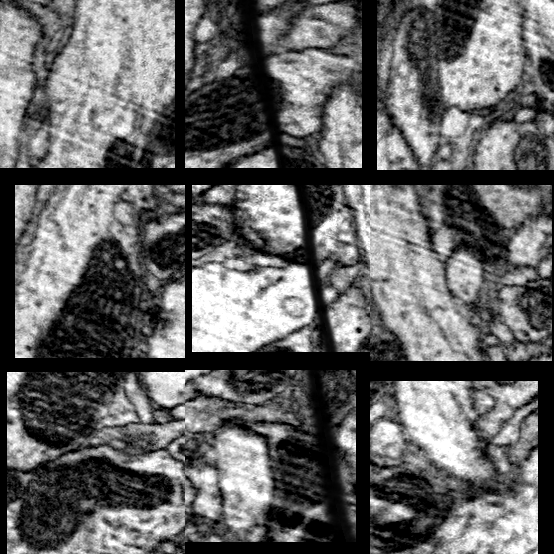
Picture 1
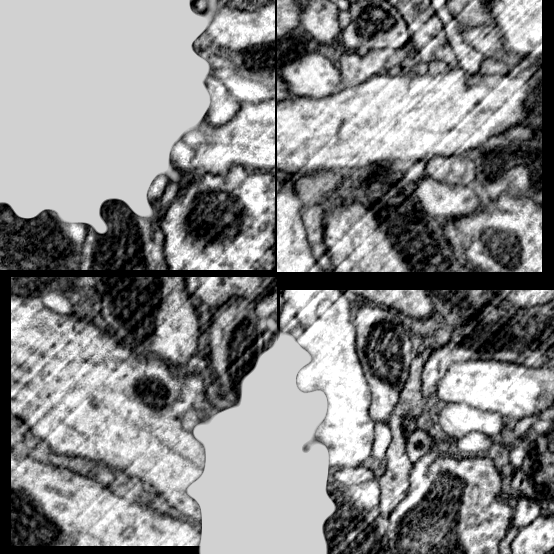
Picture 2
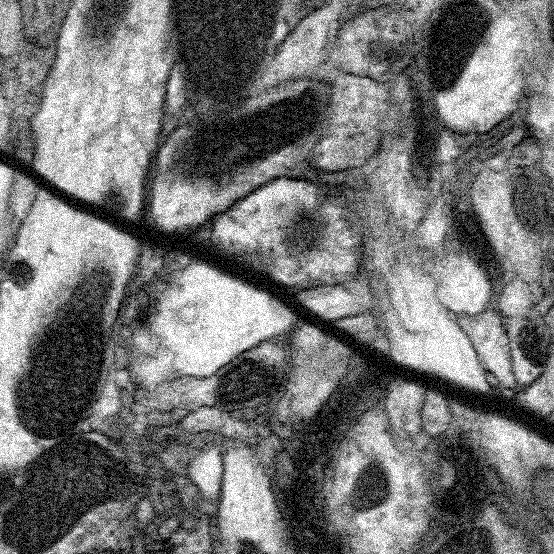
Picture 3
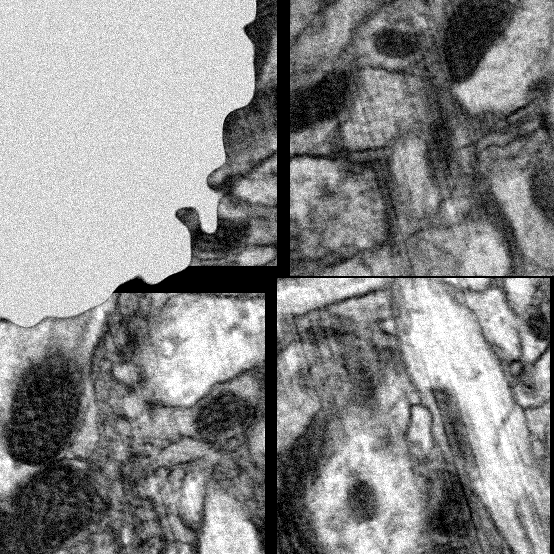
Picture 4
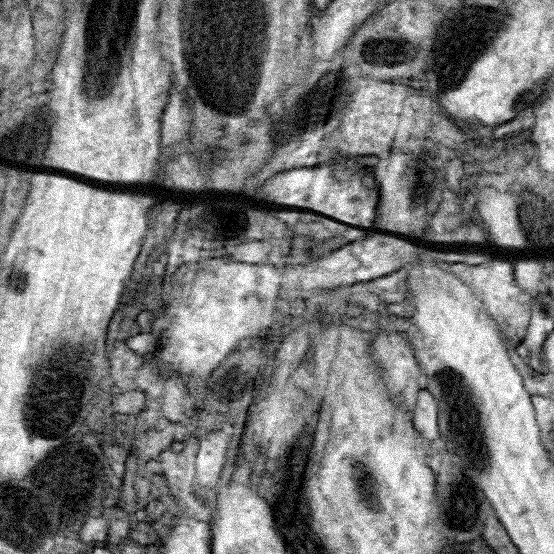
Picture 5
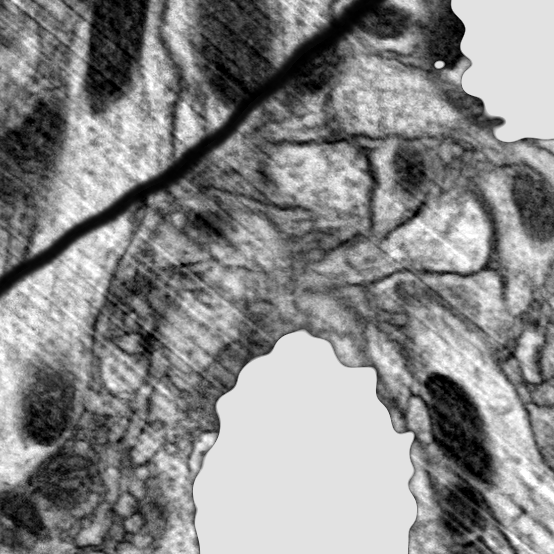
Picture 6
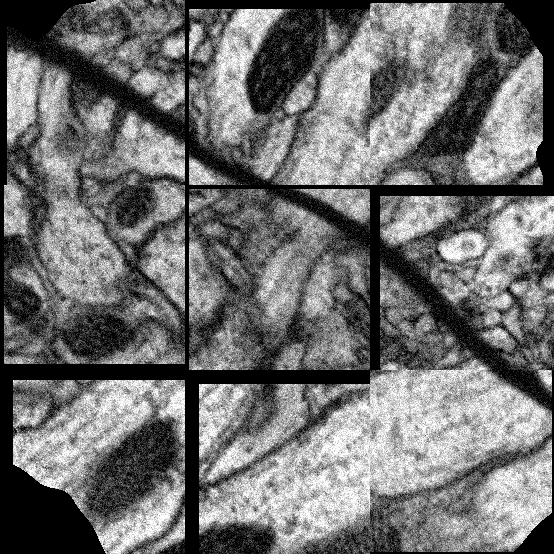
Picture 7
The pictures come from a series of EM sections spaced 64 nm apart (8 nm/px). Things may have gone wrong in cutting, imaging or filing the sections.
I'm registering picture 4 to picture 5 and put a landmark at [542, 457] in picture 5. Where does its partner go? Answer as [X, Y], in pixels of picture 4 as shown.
[536, 465]

